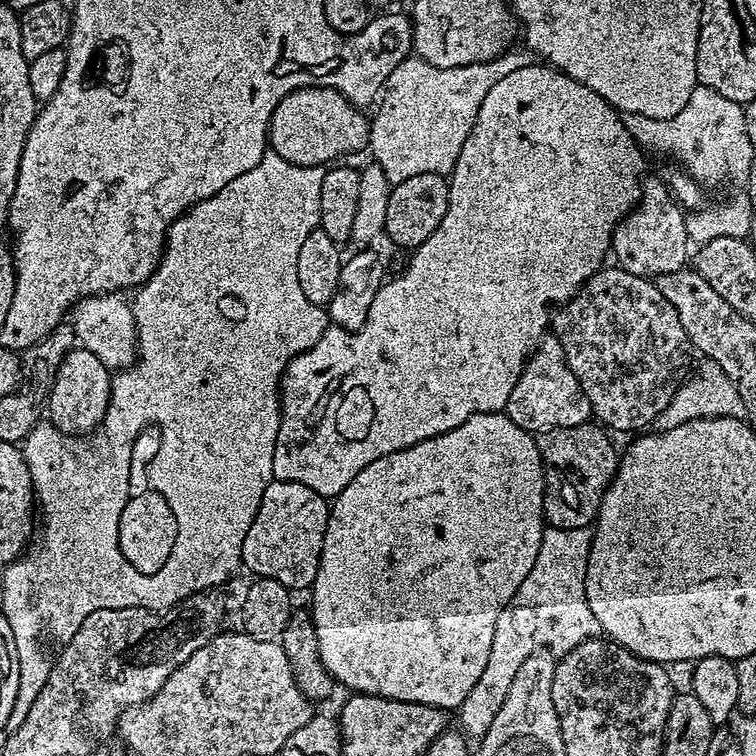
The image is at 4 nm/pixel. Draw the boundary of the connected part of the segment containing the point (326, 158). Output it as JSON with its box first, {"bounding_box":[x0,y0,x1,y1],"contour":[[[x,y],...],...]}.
{"bounding_box":[268,87,371,168],"contour":[[[308,87],[296,88],[275,107],[268,126],[268,144],[271,151],[278,153],[286,162],[307,168],[323,167],[333,163],[344,154],[352,154],[367,149],[371,123],[369,117],[352,103],[336,88]]]}

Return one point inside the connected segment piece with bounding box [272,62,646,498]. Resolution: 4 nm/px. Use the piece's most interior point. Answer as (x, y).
(548, 170)

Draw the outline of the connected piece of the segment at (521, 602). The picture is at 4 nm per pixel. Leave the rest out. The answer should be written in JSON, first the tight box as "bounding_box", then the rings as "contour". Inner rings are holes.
{"bounding_box":[458,527,601,738],"contour":[[[545,527],[542,546],[538,546],[538,558],[534,558],[530,574],[526,574],[514,598],[510,598],[502,614],[498,614],[498,626],[494,626],[494,642],[490,642],[486,670],[482,670],[478,682],[474,682],[474,690],[466,694],[466,702],[462,702],[458,709],[458,728],[465,737],[479,738],[486,734],[486,730],[490,730],[490,722],[498,718],[498,710],[502,710],[502,702],[506,702],[514,674],[518,674],[522,662],[526,662],[530,654],[541,650],[563,654],[572,647],[574,641],[581,644],[601,635],[598,618],[594,618],[591,613],[584,590],[591,545],[591,527]]]}

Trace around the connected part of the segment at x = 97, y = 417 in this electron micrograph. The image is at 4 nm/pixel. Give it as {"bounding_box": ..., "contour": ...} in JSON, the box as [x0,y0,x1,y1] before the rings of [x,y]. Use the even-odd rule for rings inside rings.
{"bounding_box":[46,346,113,434],"contour":[[[79,346],[64,357],[62,366],[54,378],[54,386],[48,394],[46,408],[52,411],[51,423],[69,434],[92,434],[104,423],[104,415],[112,397],[113,373],[95,354]]]}

